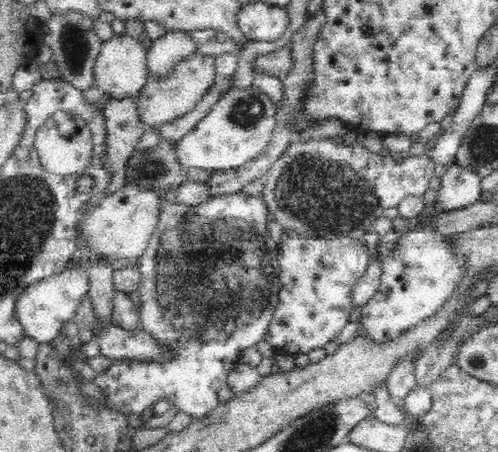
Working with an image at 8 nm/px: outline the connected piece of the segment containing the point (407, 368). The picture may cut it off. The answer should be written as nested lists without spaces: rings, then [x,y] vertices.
[[[414,351],[414,353],[406,355],[406,357],[402,357],[400,361],[396,361],[396,365],[392,367],[390,375],[388,375],[387,380],[384,382],[389,390],[391,401],[399,409],[404,407],[405,395],[418,386],[415,376],[415,363],[422,352],[424,351]]]

